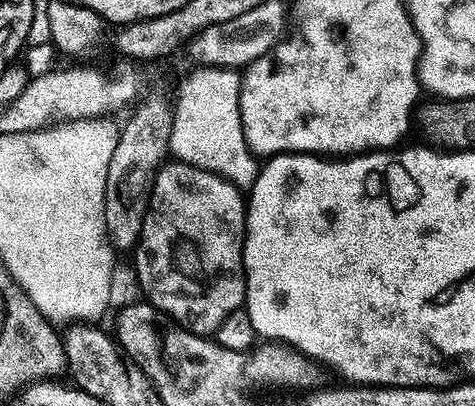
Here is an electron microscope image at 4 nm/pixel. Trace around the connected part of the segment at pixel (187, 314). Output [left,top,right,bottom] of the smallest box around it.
[131,163,245,335]

